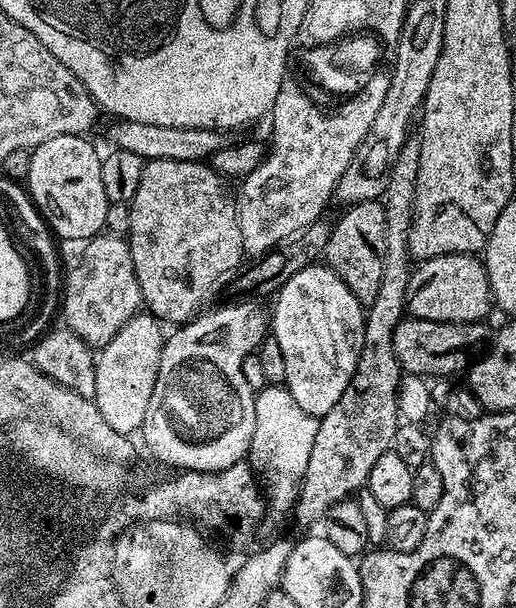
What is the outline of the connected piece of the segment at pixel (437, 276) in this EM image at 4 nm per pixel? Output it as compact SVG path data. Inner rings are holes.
M444 254L434 258L424 259L412 271L407 284L405 307L410 319L419 321L437 322L480 322L487 319L489 306L491 310L491 295L489 292L489 281L485 276L485 268L480 257L472 254Z

